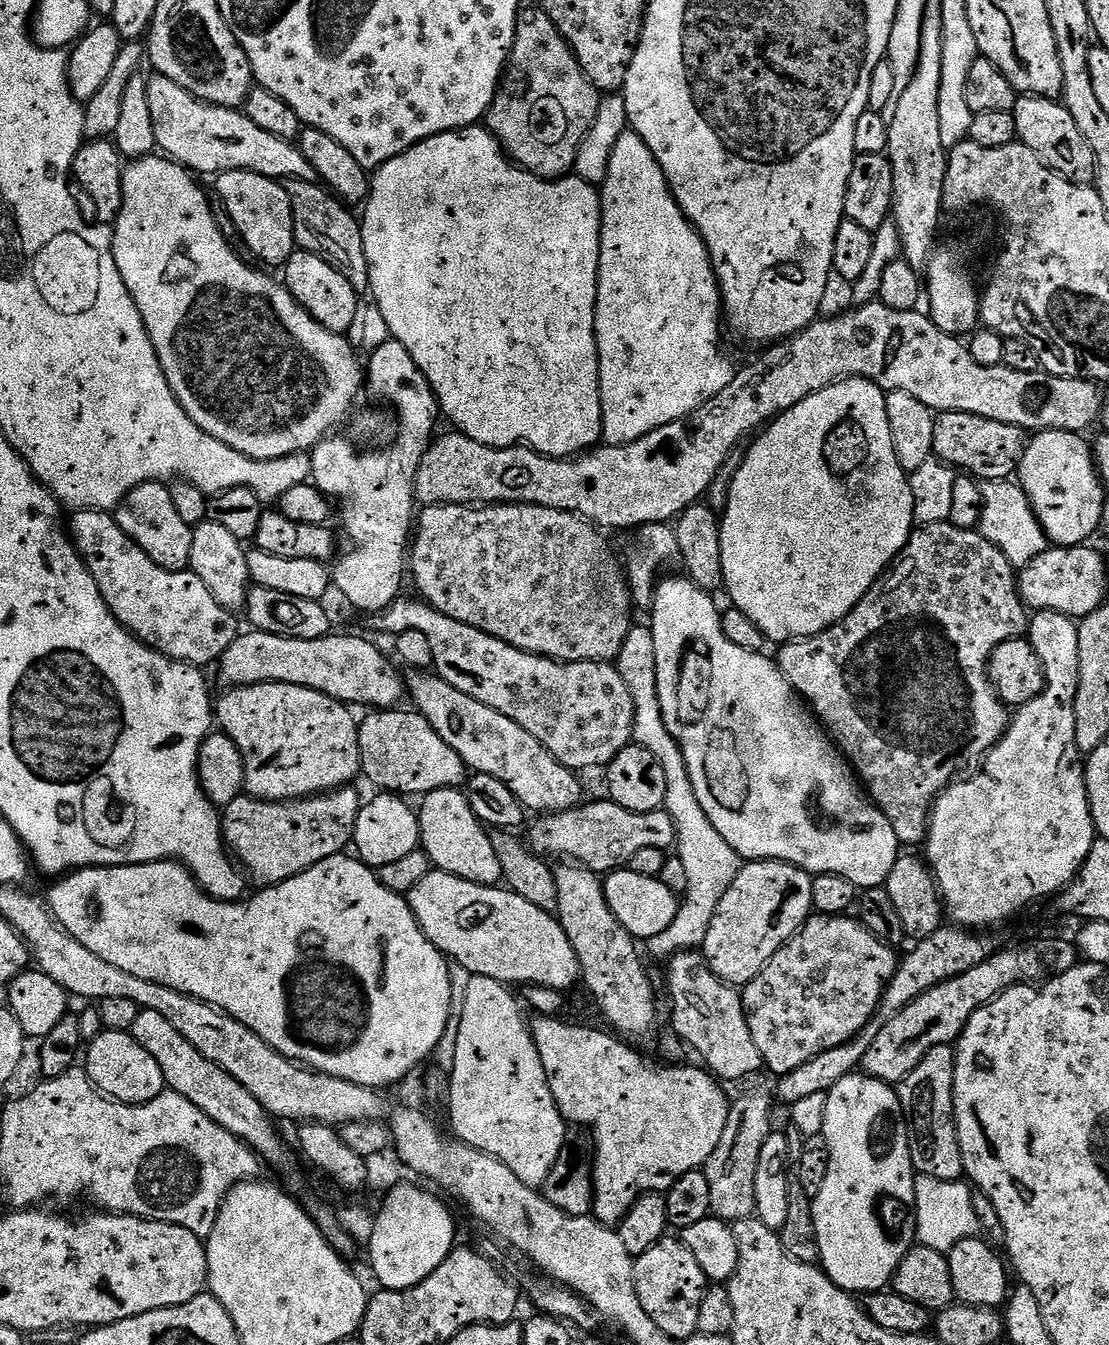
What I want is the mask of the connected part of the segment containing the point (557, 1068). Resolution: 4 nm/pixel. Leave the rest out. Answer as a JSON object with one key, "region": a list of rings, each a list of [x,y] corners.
{"region":[[[537,1015],[530,1024],[532,1037],[562,1118],[577,1129],[587,1130],[592,1137],[591,1215],[616,1226],[639,1196],[667,1193],[682,1174],[703,1169],[722,1138],[722,1130],[726,1130],[730,1096],[724,1093],[725,1085],[703,1066],[655,1068],[646,1057],[627,1048],[619,1035],[603,1027],[583,1028],[580,1024],[563,1024],[562,1020]]]}

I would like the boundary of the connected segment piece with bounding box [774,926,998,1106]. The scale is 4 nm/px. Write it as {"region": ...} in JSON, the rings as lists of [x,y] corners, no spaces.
{"region":[[[942,926],[930,938],[915,941],[912,953],[908,957],[899,961],[894,978],[888,984],[888,989],[884,991],[884,997],[880,1000],[880,1006],[876,1013],[872,1015],[872,1020],[862,1029],[850,1042],[842,1042],[842,1046],[834,1046],[834,1050],[826,1050],[826,1054],[818,1054],[818,1058],[810,1058],[806,1066],[798,1066],[790,1074],[779,1077],[775,1081],[776,1092],[774,1096],[777,1101],[780,1100],[785,1106],[791,1106],[802,1102],[802,1098],[814,1098],[814,1094],[827,1094],[831,1088],[838,1086],[842,1078],[851,1076],[863,1065],[866,1058],[866,1050],[870,1050],[874,1038],[878,1038],[878,1030],[894,1018],[910,1002],[926,990],[930,990],[935,984],[946,982],[950,978],[958,978],[958,974],[966,974],[966,970],[974,970],[982,962],[986,962],[998,951],[998,945],[992,934],[977,934],[975,931],[961,928],[959,926]]]}

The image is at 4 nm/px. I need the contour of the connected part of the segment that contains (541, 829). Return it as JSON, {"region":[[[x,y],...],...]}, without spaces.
{"region":[[[607,798],[596,800],[593,804],[589,802],[581,803],[575,808],[565,812],[553,812],[551,814],[541,815],[539,818],[527,825],[526,844],[537,856],[548,858],[552,856],[564,856],[565,861],[580,865],[581,868],[589,868],[591,872],[597,874],[607,874],[623,869],[634,858],[634,854],[647,848],[671,849],[676,843],[676,827],[666,811],[647,812],[638,814],[634,810],[626,810],[618,806],[615,802]]]}

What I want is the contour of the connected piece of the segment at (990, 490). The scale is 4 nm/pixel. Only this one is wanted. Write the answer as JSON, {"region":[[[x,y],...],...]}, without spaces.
{"region":[[[1011,479],[989,480],[980,484],[982,490],[982,518],[980,519],[979,533],[986,537],[992,545],[1012,564],[1012,567],[1019,570],[1025,568],[1038,554],[1042,554],[1050,547],[1048,535],[1044,533],[1044,527],[1040,525],[1040,519],[1036,511],[1032,509],[1028,495],[1019,483]]]}

